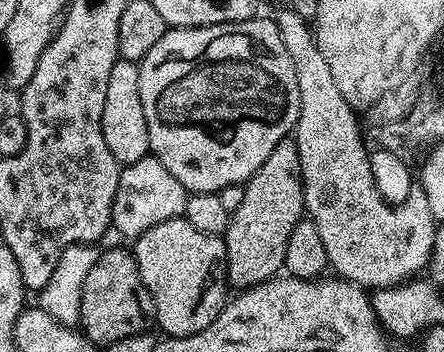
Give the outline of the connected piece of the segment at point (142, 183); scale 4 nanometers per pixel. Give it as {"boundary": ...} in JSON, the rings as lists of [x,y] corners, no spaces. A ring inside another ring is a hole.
{"boundary":[[[149,154],[142,161],[123,164],[118,177],[118,189],[114,193],[112,206],[112,227],[128,241],[135,241],[146,229],[154,229],[154,225],[162,225],[162,221],[179,219],[186,209],[186,201],[190,192],[184,188],[178,177],[170,174],[170,169],[162,165],[156,156]]]}

